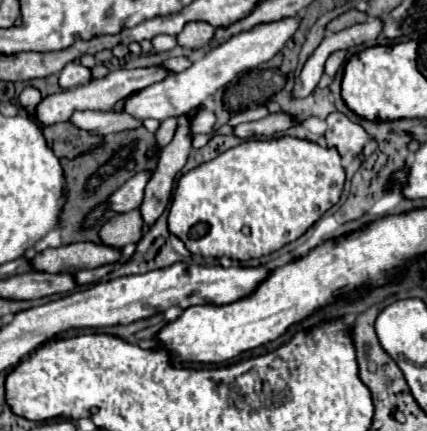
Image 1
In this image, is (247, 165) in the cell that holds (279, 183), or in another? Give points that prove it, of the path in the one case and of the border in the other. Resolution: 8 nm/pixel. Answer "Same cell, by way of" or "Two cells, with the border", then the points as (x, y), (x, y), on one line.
Same cell, by way of (261, 172)

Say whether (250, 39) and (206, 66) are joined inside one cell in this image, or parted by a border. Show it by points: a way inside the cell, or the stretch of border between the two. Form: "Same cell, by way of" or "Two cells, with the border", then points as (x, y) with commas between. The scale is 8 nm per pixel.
Same cell, by way of (226, 48)

